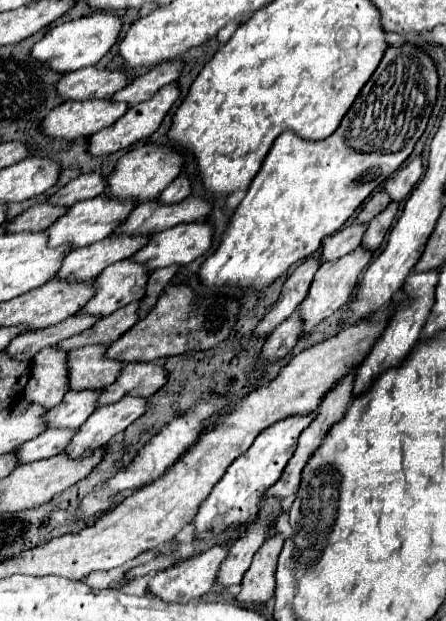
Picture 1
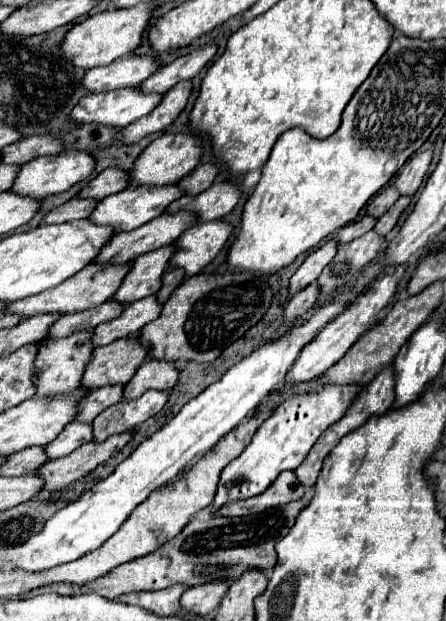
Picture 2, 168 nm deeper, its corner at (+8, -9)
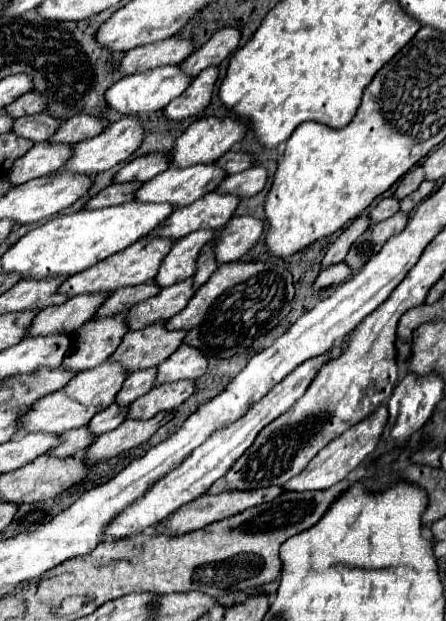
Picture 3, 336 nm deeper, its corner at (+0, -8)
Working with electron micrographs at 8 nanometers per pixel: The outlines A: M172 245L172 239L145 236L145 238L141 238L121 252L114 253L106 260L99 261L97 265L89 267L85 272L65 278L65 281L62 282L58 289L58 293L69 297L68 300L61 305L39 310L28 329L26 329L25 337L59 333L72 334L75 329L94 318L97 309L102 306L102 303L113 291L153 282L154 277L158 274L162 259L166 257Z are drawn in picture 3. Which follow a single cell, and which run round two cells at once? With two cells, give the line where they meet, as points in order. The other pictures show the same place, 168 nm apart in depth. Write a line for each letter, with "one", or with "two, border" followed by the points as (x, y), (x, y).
A: two, border (108, 294), (106, 292), (88, 292), (69, 298)

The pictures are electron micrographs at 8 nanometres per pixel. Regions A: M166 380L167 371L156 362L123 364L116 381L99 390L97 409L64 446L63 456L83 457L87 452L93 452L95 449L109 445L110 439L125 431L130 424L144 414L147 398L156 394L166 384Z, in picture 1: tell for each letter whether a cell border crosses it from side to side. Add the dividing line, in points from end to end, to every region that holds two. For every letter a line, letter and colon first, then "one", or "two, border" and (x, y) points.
A: two, border (146, 398), (126, 396), (116, 402), (97, 407)

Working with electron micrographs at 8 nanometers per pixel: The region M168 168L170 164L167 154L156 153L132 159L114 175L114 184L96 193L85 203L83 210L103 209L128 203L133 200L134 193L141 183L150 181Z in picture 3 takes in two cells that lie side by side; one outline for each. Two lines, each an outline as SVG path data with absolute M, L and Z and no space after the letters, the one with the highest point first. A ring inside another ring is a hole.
M150 154L137 159L132 159L130 163L126 163L122 169L114 175L113 182L129 183L150 181L162 171L170 168L169 156L167 154Z
M141 182L116 183L100 193L96 193L92 199L89 199L84 205L83 210L96 210L113 205L122 205L133 200L134 193L139 189Z

